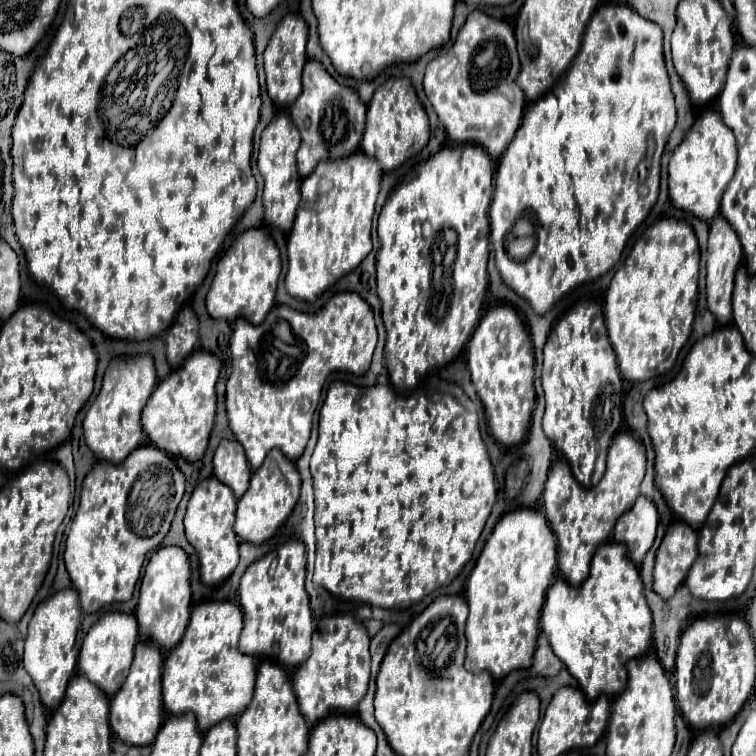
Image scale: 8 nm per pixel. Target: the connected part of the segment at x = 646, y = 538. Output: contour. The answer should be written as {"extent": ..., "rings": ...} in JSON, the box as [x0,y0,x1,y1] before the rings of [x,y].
{"extent":[613,496,657,566],"rings":[[[639,496],[631,510],[627,510],[615,524],[613,540],[627,546],[627,558],[641,566],[645,554],[653,546],[657,532],[657,510],[655,504]]]}

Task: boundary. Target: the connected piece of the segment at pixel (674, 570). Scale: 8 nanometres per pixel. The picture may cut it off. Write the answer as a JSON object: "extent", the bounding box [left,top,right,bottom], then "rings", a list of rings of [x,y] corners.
{"extent":[653,522,697,600],"rings":[[[685,522],[669,526],[653,568],[653,590],[663,600],[669,600],[683,584],[697,554],[697,532]]]}

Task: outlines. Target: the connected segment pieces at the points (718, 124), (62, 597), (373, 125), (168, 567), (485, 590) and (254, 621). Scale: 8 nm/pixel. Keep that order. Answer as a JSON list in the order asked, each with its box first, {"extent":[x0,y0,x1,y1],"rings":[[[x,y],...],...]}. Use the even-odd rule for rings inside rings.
[{"extent":[669,112,737,222],"rings":[[[703,112],[693,128],[687,132],[685,140],[675,148],[669,160],[669,198],[679,210],[691,212],[699,220],[709,222],[719,214],[721,196],[733,178],[737,166],[737,148],[733,132],[723,124],[719,112]]]},{"extent":[23,588,83,710],"rings":[[[73,588],[61,590],[37,606],[29,622],[23,666],[27,674],[33,678],[35,688],[39,690],[41,704],[49,710],[53,710],[55,706],[59,706],[59,702],[63,702],[67,682],[73,678],[77,668],[81,640],[83,640],[81,608],[79,608],[79,596]]]},{"extent":[361,78,429,172],"rings":[[[399,78],[391,84],[377,88],[371,104],[367,106],[367,126],[361,140],[361,150],[381,162],[383,172],[399,168],[407,158],[423,150],[429,142],[429,118],[421,106],[409,78]]]},{"extent":[135,546,191,652],"rings":[[[165,546],[151,556],[141,580],[141,590],[139,590],[141,596],[135,610],[139,622],[139,636],[147,638],[149,642],[155,642],[165,652],[173,650],[181,642],[183,632],[189,624],[189,614],[191,614],[189,578],[191,578],[191,566],[187,554],[179,546]]]},{"extent":[467,508,557,680],"rings":[[[533,508],[507,512],[489,536],[467,580],[467,660],[473,674],[489,672],[495,680],[531,666],[539,638],[539,616],[545,592],[557,568],[557,542],[547,520]]]},{"extent":[239,538,313,666],"rings":[[[289,538],[275,552],[253,562],[239,586],[239,602],[243,610],[243,632],[239,638],[239,650],[251,656],[275,658],[281,666],[299,666],[311,652],[313,614],[309,608],[309,596],[305,592],[305,544],[297,538]],[[277,558],[277,570],[269,576],[269,566]]]}]

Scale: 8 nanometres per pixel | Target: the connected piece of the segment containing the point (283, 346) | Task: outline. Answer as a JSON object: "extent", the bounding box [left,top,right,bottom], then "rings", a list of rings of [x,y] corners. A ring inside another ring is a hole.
{"extent":[227,292,377,470],"rings":[[[355,292],[335,294],[317,314],[303,314],[291,310],[289,306],[275,306],[259,326],[249,324],[245,318],[237,318],[229,344],[233,372],[227,380],[227,420],[237,442],[245,448],[247,460],[253,470],[263,464],[267,452],[273,448],[279,448],[293,462],[303,454],[325,378],[337,370],[349,370],[351,374],[363,376],[371,366],[375,344],[377,328],[373,310]]]}

